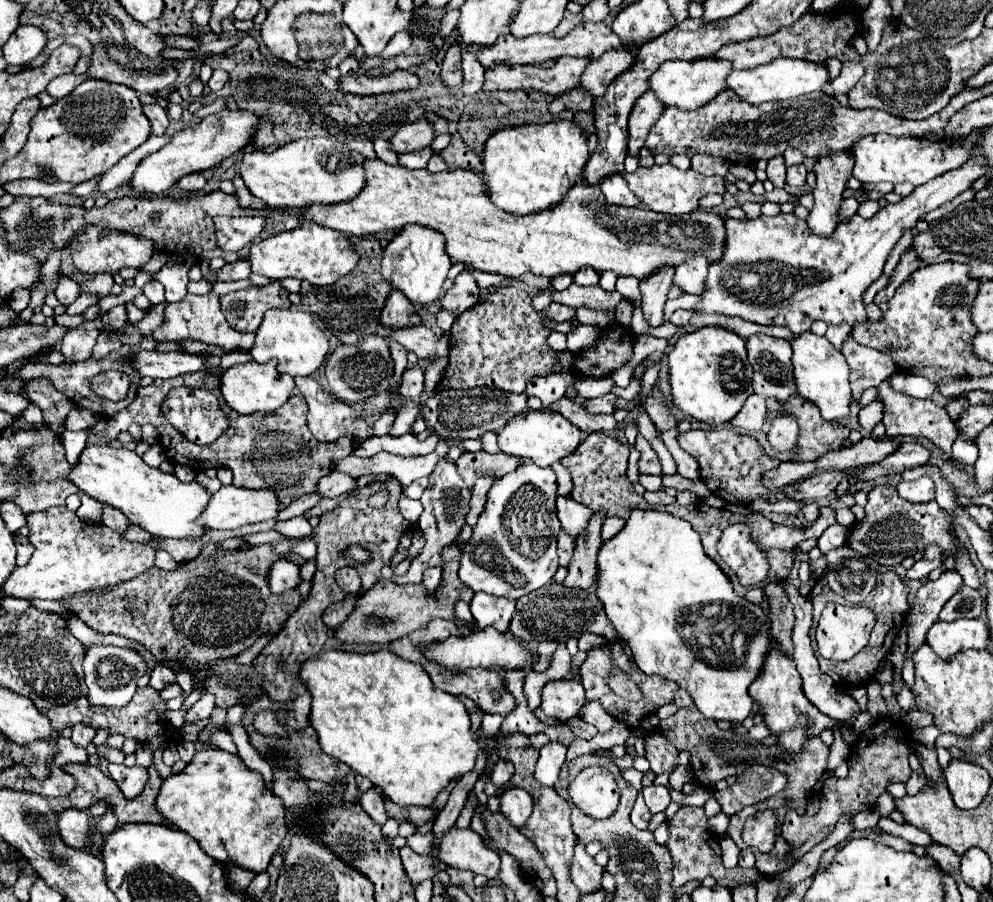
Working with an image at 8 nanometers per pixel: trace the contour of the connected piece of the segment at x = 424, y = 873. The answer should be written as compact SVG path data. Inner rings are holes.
M404 846L400 850L400 856L402 856L404 870L406 870L408 878L412 880L412 884L434 878L442 870L442 864L436 862L432 856L420 856L420 854L412 852L412 848L408 848L408 846Z

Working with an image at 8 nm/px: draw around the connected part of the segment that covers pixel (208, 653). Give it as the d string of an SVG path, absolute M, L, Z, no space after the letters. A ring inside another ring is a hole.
M272 544L246 550L224 550L218 546L216 552L184 562L174 572L150 568L150 572L134 580L86 590L82 596L66 596L64 606L100 634L118 634L140 642L158 662L182 660L192 666L206 666L216 660L238 656L264 634L278 634L288 616L298 608L298 588L278 596L268 594L266 598L266 584L260 582L260 576L266 576L270 564L280 558L298 566L306 564L306 560L294 552L276 554ZM260 600L264 602L262 614ZM128 604L138 610L136 618L124 608Z

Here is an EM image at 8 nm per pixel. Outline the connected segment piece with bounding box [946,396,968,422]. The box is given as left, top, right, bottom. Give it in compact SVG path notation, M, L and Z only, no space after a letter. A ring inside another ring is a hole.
M960 396L960 398L952 400L952 402L946 406L946 412L948 412L950 418L956 422L958 416L960 416L960 412L964 412L966 408L968 408L968 400L966 400L966 396Z

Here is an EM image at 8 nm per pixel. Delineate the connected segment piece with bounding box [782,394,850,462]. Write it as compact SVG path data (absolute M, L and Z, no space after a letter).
M790 396L786 404L782 404L782 414L796 418L800 426L798 448L794 454L794 462L810 462L820 456L840 450L844 440L850 436L850 426L838 420L822 420L822 414L810 400L802 400L802 396Z

